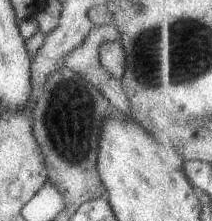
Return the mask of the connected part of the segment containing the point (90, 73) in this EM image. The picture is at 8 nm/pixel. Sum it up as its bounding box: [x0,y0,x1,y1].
[61,21,131,117]

